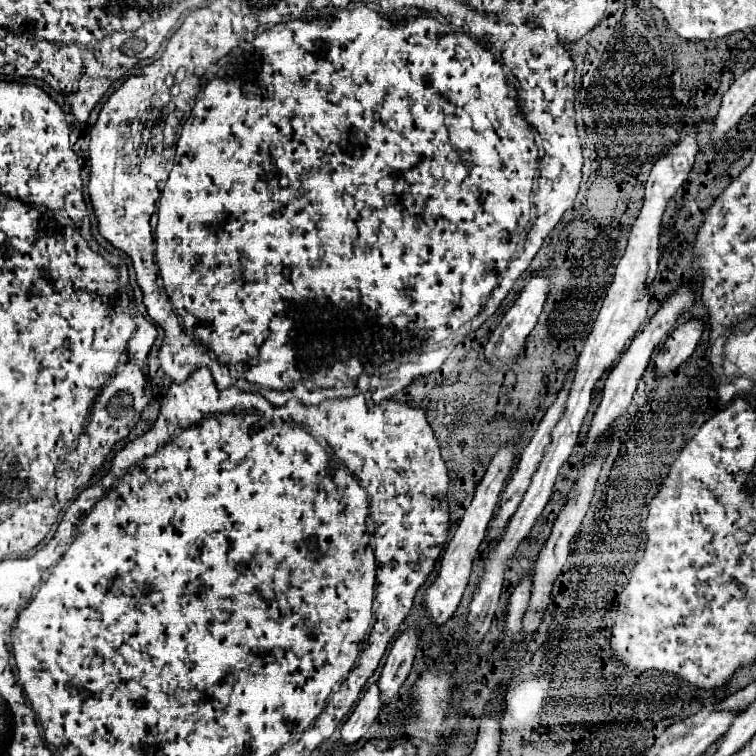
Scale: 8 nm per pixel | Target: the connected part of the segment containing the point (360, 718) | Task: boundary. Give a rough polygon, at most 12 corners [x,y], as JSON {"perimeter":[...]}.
{"perimeter":[[378,682],[366,690],[342,726],[342,742],[354,744],[382,712]]}

